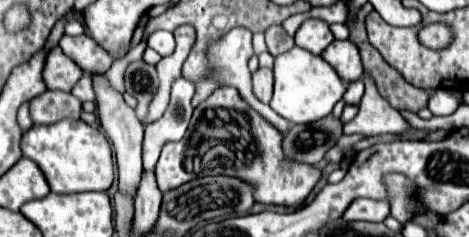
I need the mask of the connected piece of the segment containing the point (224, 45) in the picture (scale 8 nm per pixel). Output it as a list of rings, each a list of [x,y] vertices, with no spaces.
[[[233,27],[233,31],[229,31],[217,45],[209,47],[209,61],[215,75],[221,79],[221,85],[235,85],[255,111],[259,111],[281,133],[287,133],[289,123],[283,121],[283,117],[279,117],[269,105],[263,105],[251,91],[251,73],[247,69],[247,59],[251,55],[251,31],[243,27]]]

